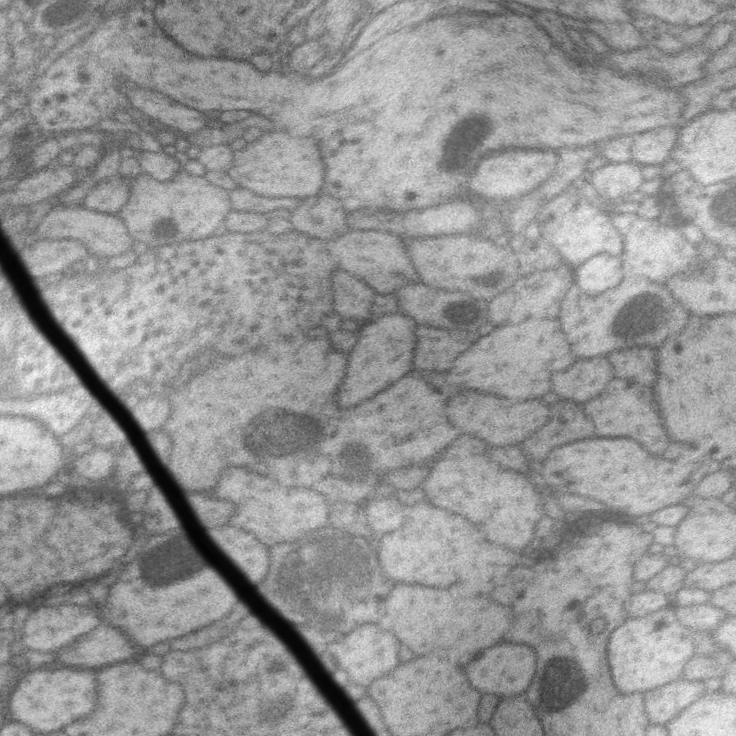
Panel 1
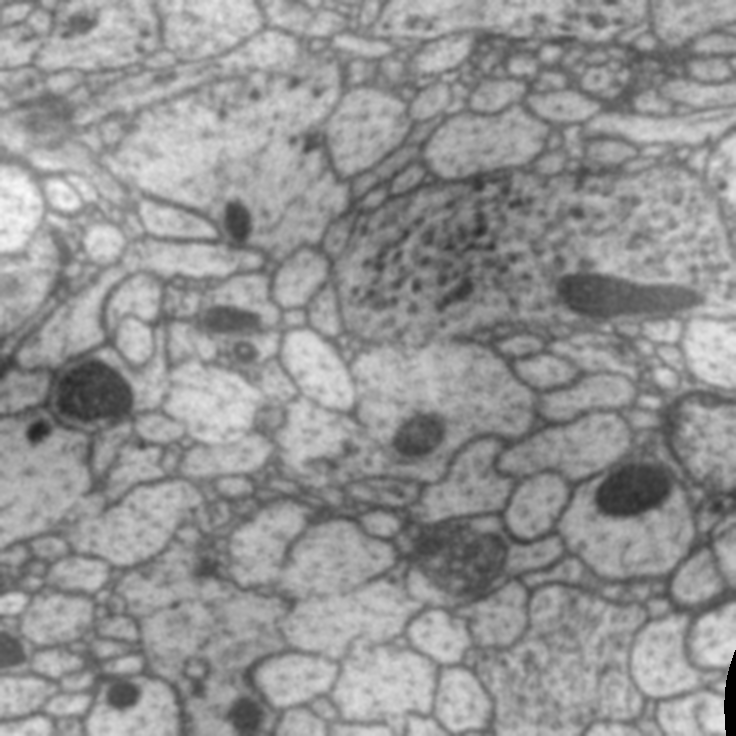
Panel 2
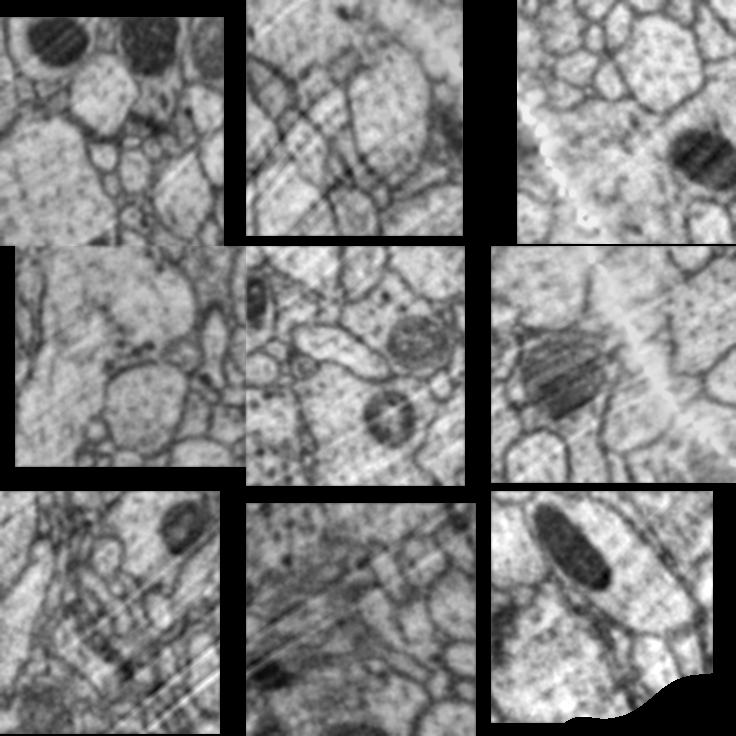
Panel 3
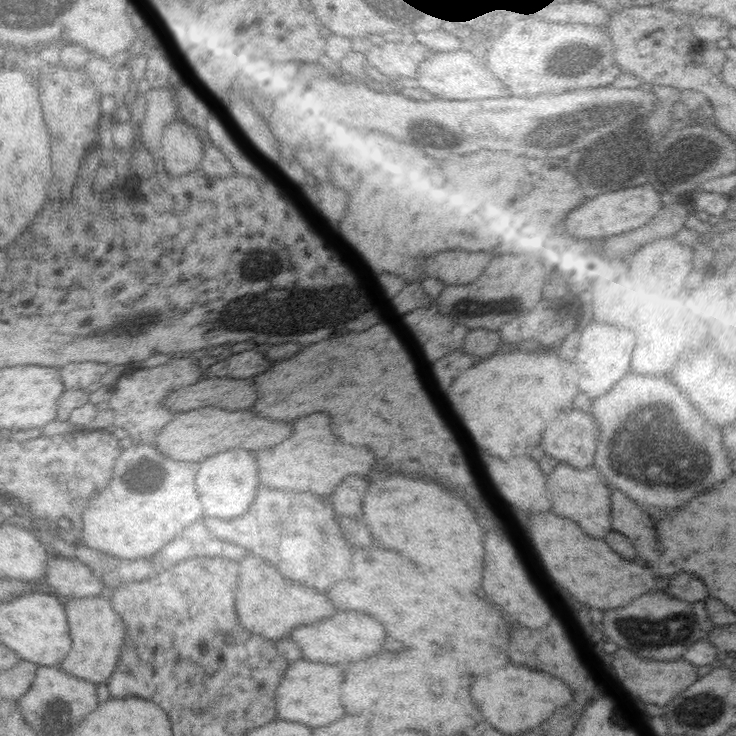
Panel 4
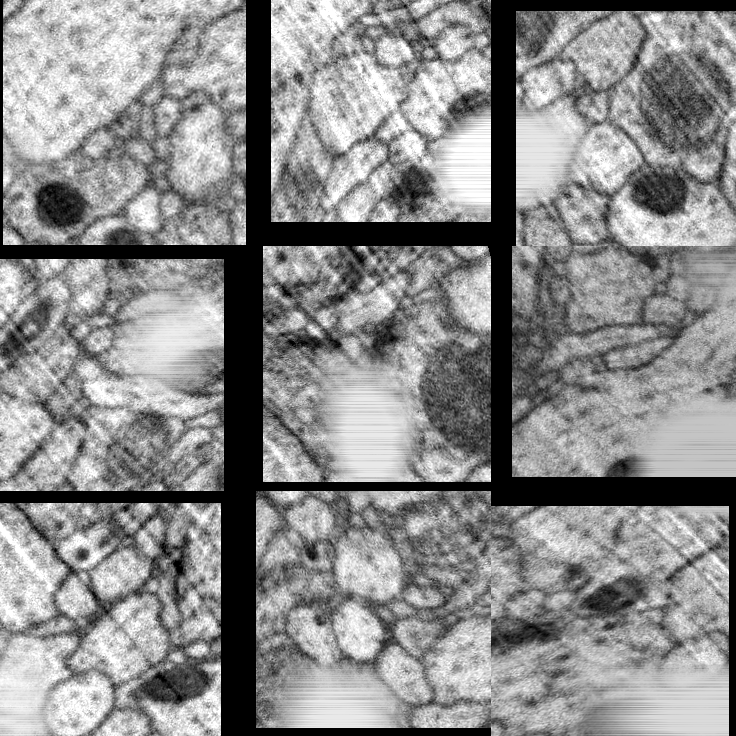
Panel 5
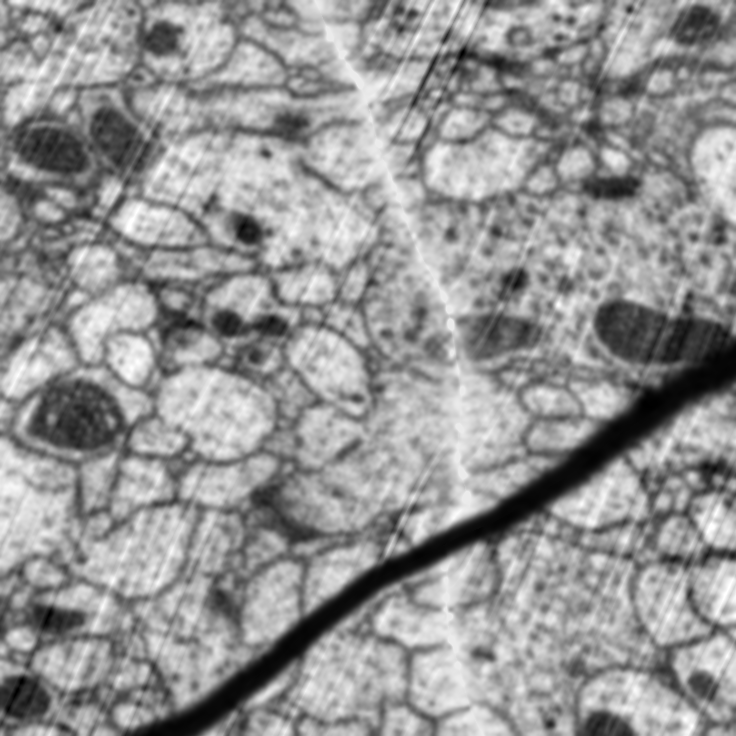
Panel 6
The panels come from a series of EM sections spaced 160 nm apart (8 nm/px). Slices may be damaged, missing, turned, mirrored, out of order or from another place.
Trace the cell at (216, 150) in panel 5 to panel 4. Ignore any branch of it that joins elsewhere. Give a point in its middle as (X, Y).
(654, 683)

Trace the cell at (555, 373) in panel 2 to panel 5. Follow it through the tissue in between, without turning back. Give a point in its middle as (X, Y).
(78, 597)

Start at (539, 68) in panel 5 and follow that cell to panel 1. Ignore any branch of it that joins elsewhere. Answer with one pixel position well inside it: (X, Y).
(364, 654)

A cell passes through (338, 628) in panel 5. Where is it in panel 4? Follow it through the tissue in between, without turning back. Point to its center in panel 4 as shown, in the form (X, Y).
(599, 358)

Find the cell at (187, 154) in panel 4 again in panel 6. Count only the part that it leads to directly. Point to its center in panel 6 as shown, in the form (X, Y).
(576, 164)

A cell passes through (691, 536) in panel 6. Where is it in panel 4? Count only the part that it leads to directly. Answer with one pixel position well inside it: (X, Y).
(63, 577)

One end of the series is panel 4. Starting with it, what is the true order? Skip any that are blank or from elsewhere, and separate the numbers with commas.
4, 6, 2, 1, 3, 5

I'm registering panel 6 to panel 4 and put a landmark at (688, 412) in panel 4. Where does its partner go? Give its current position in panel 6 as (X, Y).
(33, 399)

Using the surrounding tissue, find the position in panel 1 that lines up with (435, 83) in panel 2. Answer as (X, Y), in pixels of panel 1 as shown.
(221, 150)

